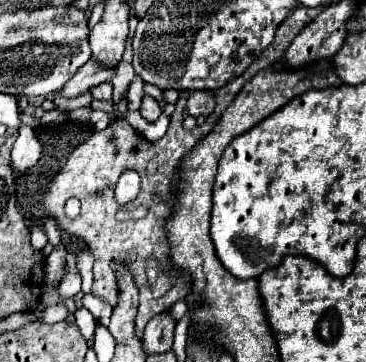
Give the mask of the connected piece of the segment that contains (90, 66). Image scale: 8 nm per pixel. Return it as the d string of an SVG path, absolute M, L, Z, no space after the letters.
M88 60L82 66L82 70L78 70L78 74L74 74L74 78L62 88L60 96L78 96L82 92L88 92L92 86L100 82L108 82L114 76L114 72L116 68L104 68L96 60Z

